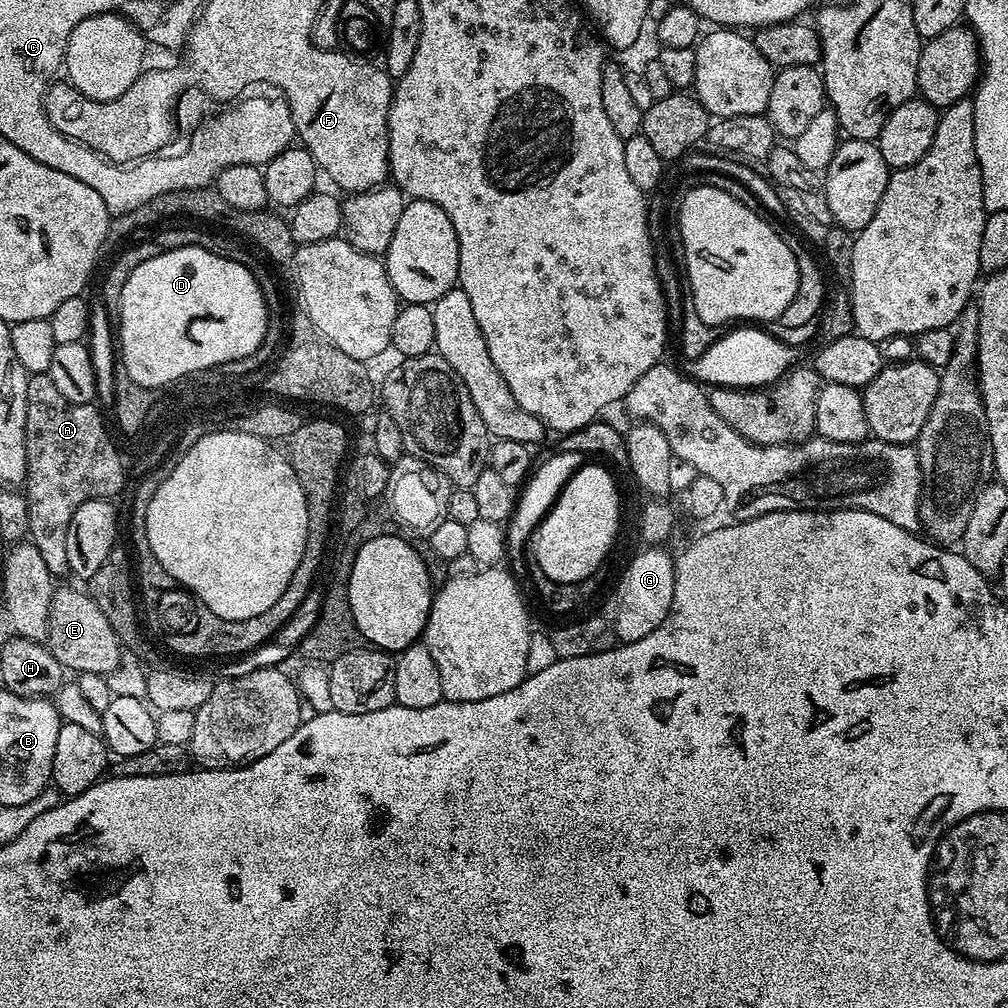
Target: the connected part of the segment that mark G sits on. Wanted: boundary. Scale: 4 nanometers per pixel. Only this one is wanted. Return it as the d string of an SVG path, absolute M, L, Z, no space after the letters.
M648 546L624 568L620 585L616 588L616 618L614 617L615 639L629 644L646 638L666 618L670 602L674 598L674 574L676 566L673 553L663 552L663 547Z

